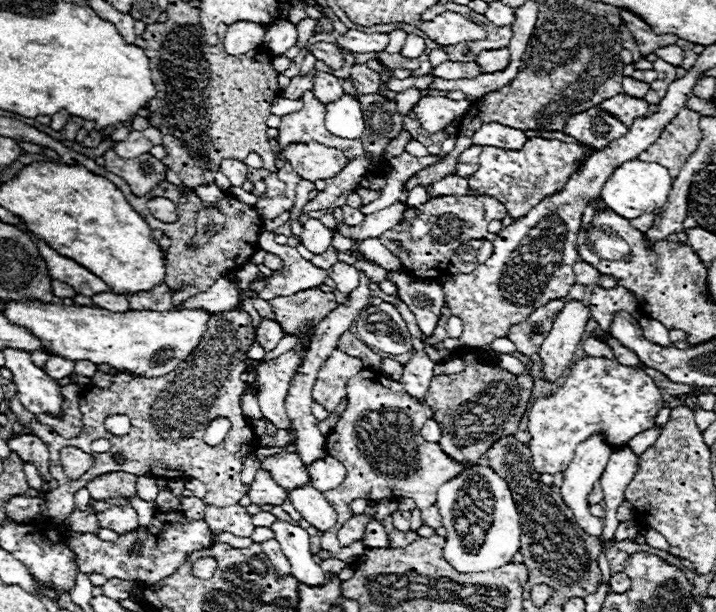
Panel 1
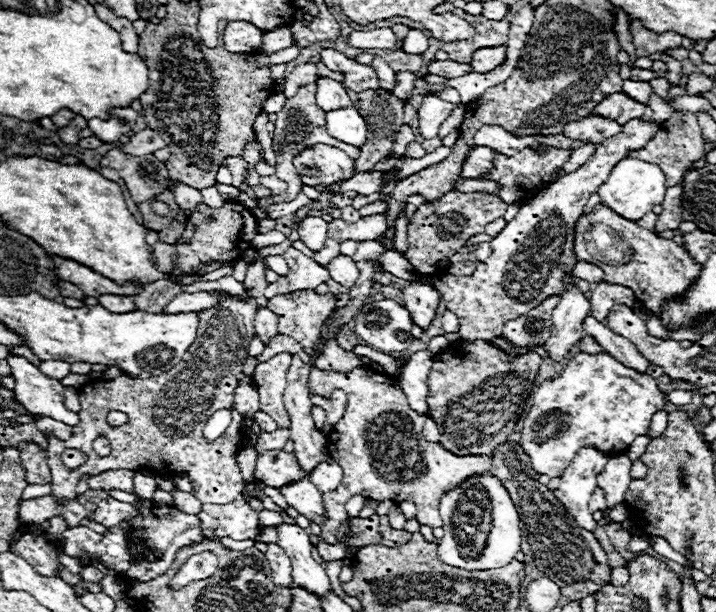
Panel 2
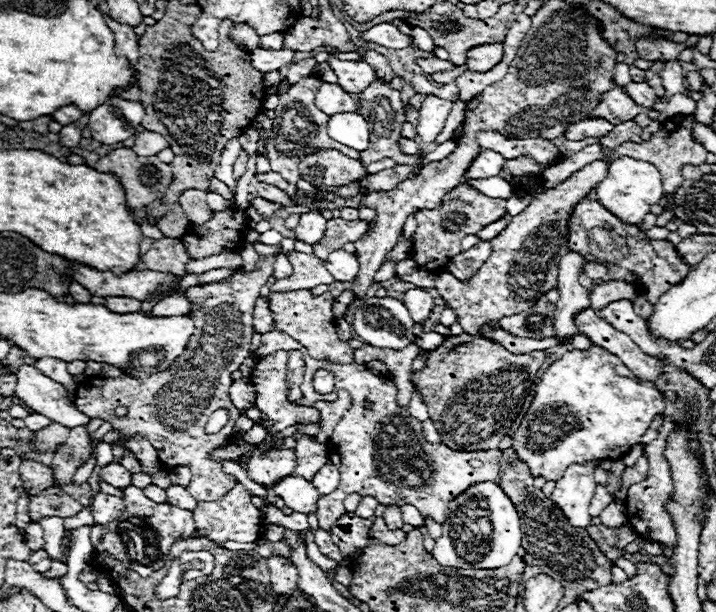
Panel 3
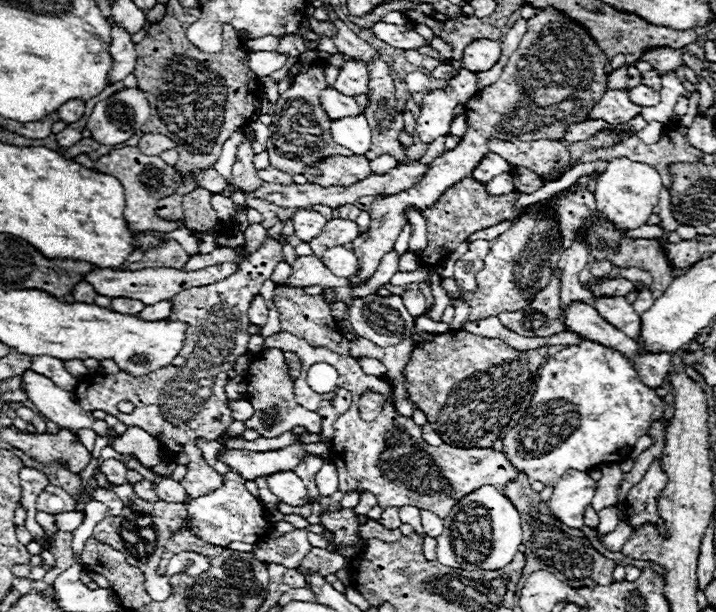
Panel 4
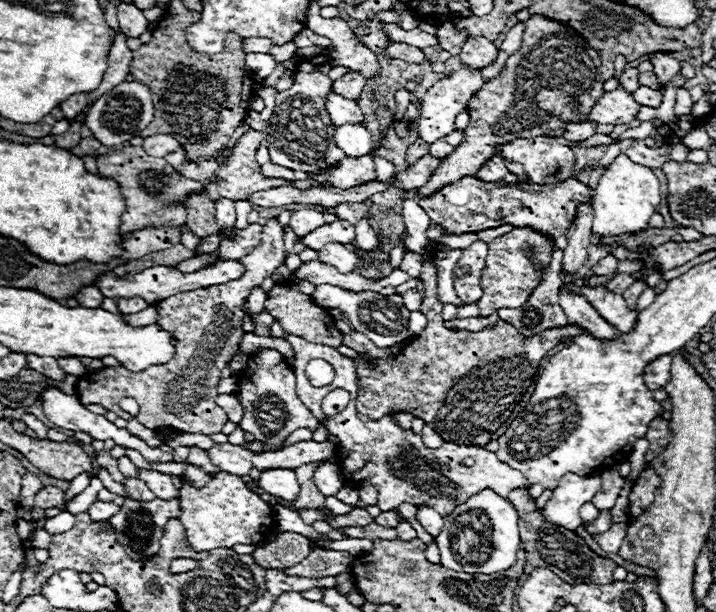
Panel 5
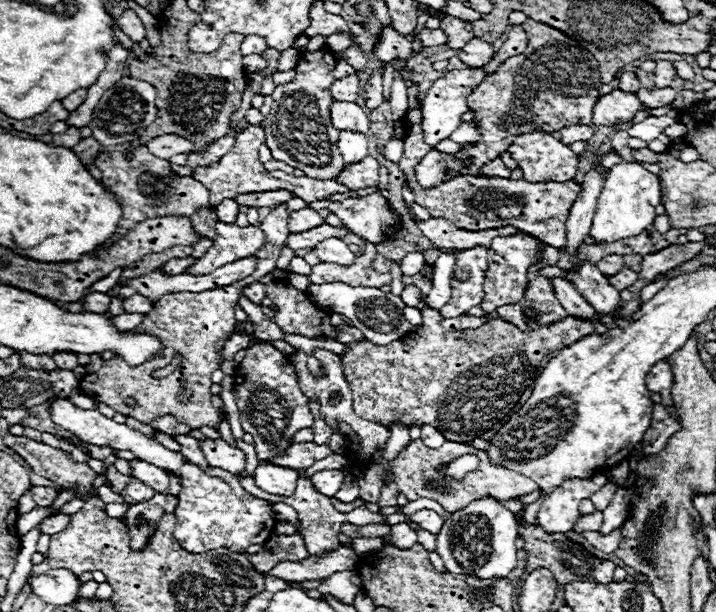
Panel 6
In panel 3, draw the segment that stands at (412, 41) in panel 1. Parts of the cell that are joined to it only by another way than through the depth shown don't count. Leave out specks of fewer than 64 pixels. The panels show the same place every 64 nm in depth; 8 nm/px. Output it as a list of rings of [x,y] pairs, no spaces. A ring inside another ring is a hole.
[[[414,26],[410,34],[414,34],[414,44],[412,44],[412,48],[420,48],[420,50],[432,50],[432,48],[434,48],[432,36],[430,36],[424,28]]]

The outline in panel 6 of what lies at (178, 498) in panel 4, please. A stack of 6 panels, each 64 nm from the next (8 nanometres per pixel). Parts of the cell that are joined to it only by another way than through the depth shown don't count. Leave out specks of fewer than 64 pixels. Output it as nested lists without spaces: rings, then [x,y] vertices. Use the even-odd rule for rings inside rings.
[[[130,460],[130,466],[132,466],[132,476],[138,478],[140,482],[152,486],[156,492],[162,492],[162,494],[168,494],[168,472],[150,464],[150,462],[144,462],[144,460]]]

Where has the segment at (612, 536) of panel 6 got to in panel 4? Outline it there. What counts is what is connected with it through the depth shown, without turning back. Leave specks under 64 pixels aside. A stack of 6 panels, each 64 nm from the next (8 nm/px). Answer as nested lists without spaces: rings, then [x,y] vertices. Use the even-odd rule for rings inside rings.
[[[620,522],[610,534],[604,534],[600,536],[600,542],[606,550],[612,550],[612,552],[620,552],[622,546],[626,544],[626,540],[630,538],[632,534],[632,526],[628,522]]]

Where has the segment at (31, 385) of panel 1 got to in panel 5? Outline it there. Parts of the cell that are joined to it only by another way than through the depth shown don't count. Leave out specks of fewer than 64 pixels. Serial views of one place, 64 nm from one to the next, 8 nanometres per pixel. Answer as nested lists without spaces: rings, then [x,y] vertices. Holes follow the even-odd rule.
[[[46,388],[44,396],[42,396],[42,408],[44,408],[44,414],[48,416],[48,420],[52,424],[56,424],[58,428],[66,428],[66,430],[72,430],[72,432],[86,432],[92,436],[92,440],[114,440],[114,444],[118,446],[124,446],[124,448],[132,448],[132,450],[138,450],[144,460],[152,462],[152,464],[162,464],[162,462],[172,462],[172,448],[170,446],[156,446],[156,448],[150,448],[142,438],[138,436],[132,436],[126,428],[118,428],[114,422],[106,420],[104,416],[100,414],[94,414],[90,410],[86,410],[76,396],[66,396],[64,392],[58,392],[56,388]]]

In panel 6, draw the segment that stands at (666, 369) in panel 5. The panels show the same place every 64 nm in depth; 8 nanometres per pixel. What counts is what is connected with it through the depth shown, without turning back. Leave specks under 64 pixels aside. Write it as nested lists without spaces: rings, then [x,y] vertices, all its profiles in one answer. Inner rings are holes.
[[[662,360],[662,364],[654,364],[654,368],[646,376],[646,386],[652,392],[658,392],[662,396],[662,404],[666,404],[668,408],[674,406],[672,384],[674,384],[674,374],[666,360]]]

